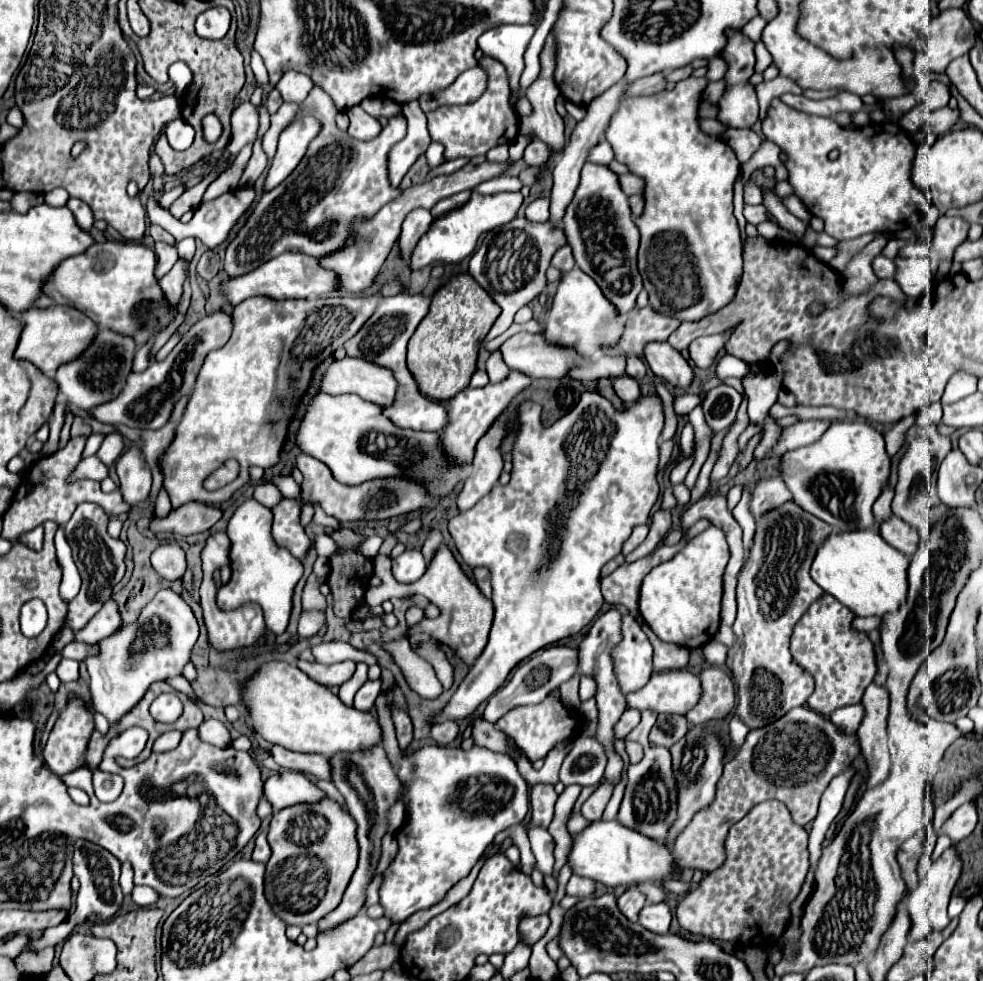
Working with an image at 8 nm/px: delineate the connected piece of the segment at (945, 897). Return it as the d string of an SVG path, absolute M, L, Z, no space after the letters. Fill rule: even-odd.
M948 848L932 864L928 874L920 880L920 886L908 898L908 912L912 916L912 930L910 930L912 940L922 940L930 934L930 930L942 930L948 926L950 918L946 914L946 908L948 908L952 888L956 886L958 878L960 878L960 856L956 856L956 852L952 852L952 848Z

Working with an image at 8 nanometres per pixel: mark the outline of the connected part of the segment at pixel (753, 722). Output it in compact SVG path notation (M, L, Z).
M794 500L766 512L756 522L754 544L738 574L738 616L732 626L742 658L726 658L726 666L738 686L736 714L748 728L760 728L784 716L788 710L804 706L814 692L814 680L792 660L788 642L796 620L800 620L808 606L824 596L824 590L810 576L810 566L820 542L834 532L830 524L804 512Z

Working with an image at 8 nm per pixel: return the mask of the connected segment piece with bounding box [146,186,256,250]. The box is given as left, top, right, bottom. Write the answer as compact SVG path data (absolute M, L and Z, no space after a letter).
M236 188L234 192L226 192L210 202L202 202L196 210L194 210L194 218L188 222L188 224L182 224L178 218L174 218L164 206L160 206L160 202L154 198L154 196L148 196L146 200L146 210L148 210L148 218L152 224L160 224L164 230L168 230L176 240L182 240L182 238L200 238L210 250L218 248L230 234L230 230L238 224L238 220L242 218L242 214L256 202L256 190L254 188Z

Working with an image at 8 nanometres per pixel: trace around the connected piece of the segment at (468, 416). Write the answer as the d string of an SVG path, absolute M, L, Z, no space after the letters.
M512 370L510 376L500 384L486 384L484 388L466 388L460 394L456 394L448 406L450 424L440 432L442 440L444 440L442 444L444 444L444 448L448 448L448 454L452 456L452 460L458 460L462 464L470 464L472 456L474 456L474 446L482 438L482 434L490 428L492 420L512 402L512 398L520 390L530 386L530 382L532 380L528 376Z

